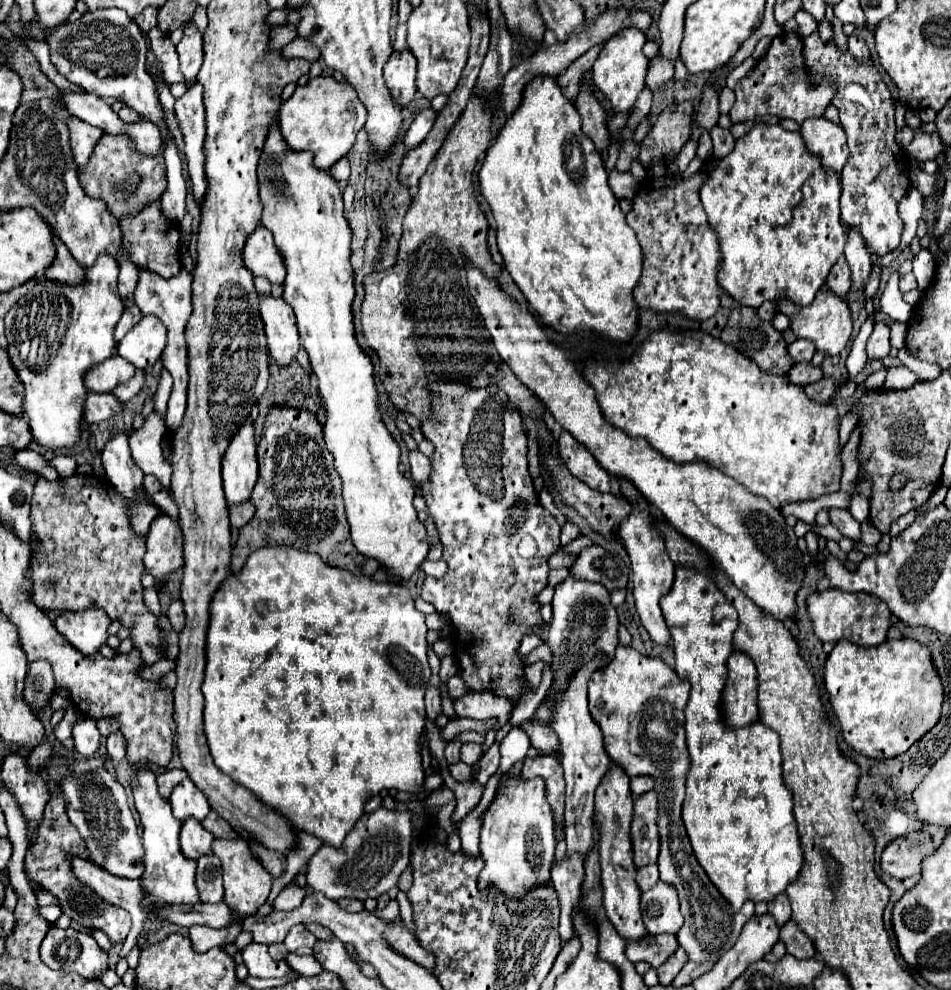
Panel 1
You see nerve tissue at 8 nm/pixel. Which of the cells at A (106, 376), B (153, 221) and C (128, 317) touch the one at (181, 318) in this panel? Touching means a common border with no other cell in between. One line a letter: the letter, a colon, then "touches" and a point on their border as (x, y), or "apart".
A: apart
B: touches (160, 275)
C: touches (138, 308)

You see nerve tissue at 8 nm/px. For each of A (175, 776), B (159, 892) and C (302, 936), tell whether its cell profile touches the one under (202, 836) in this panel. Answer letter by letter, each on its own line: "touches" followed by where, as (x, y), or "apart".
A: apart
B: touches (179, 846)
C: apart

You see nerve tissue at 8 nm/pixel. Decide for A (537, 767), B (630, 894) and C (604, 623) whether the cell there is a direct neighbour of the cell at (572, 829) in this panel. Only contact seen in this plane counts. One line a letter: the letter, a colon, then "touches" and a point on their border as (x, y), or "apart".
A: touches (564, 790)
B: touches (597, 788)
C: touches (575, 674)

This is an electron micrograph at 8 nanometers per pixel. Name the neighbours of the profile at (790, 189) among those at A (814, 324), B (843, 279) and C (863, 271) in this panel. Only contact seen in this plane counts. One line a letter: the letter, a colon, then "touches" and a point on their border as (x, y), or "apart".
A: touches (797, 304)
B: touches (831, 268)
C: touches (845, 241)

